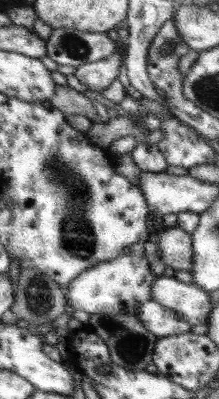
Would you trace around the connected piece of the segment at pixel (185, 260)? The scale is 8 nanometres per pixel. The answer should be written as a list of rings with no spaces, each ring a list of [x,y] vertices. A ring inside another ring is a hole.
[[[177,226],[157,231],[159,259],[161,263],[170,265],[174,270],[184,269],[190,272],[193,264],[193,242],[191,234]]]

